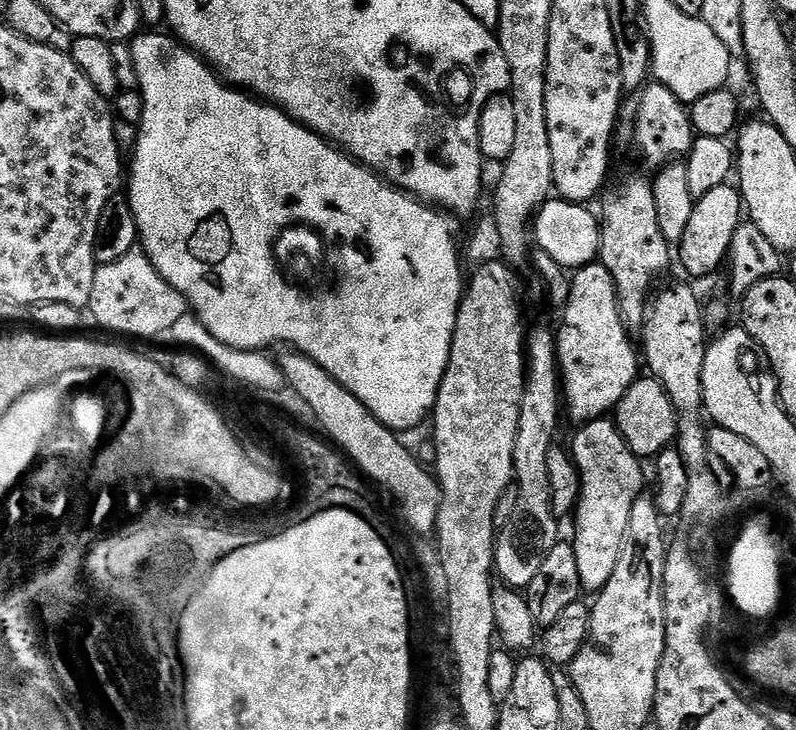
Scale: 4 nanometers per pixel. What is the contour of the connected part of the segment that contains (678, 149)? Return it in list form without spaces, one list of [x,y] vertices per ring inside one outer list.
[[[649,82],[631,97],[632,140],[640,156],[652,170],[667,165],[675,156],[687,157],[694,139],[688,108],[671,90],[659,82]]]

